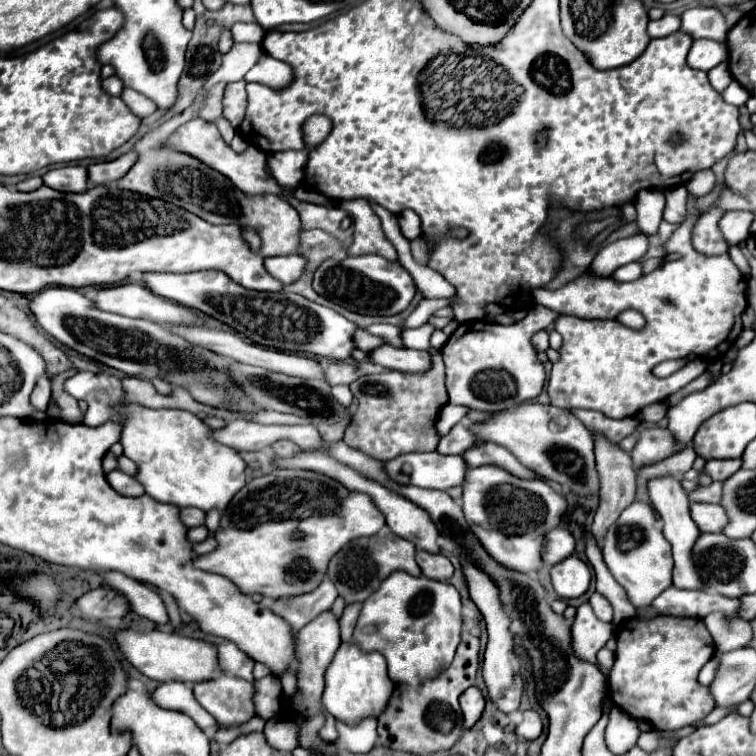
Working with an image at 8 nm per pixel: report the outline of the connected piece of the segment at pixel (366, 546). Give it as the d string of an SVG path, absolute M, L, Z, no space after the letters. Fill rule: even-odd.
M387 534L383 538L369 536L369 538L357 538L343 546L329 562L327 578L335 584L339 596L345 600L345 604L351 602L363 602L367 600L379 584L395 570L403 570L411 576L421 576L421 570L415 562L415 546L413 542L399 538L395 534Z

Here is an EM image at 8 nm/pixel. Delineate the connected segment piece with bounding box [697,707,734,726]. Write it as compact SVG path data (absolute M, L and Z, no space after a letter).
M715 707L704 719L703 722L699 722L697 726L707 726L707 725L712 725L721 720L723 717L728 715L731 712L727 711L733 711L734 708L727 708L727 709L722 709L719 707Z

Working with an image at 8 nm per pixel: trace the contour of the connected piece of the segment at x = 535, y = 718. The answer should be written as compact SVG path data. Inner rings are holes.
M525 710L521 724L517 724L517 728L515 728L515 734L519 738L525 738L531 742L541 734L541 730L543 730L543 722L541 722L539 714L535 710Z

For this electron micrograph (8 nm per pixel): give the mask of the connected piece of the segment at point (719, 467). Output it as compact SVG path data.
M741 458L737 460L709 460L703 468L703 474L709 474L711 480L727 480L741 466Z

